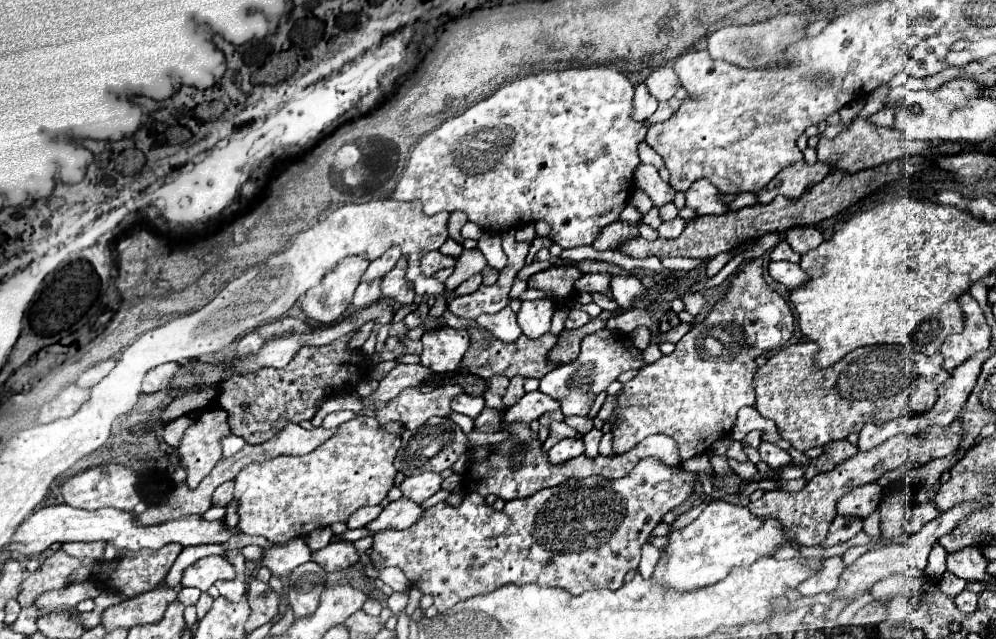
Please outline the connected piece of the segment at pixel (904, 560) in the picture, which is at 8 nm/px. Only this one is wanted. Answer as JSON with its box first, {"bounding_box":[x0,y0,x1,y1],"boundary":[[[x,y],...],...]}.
{"bounding_box":[837,503,979,601],"boundary":[[[961,503],[961,505],[957,505],[957,507],[953,507],[953,509],[945,511],[945,513],[941,513],[937,519],[929,521],[919,533],[909,535],[909,541],[907,541],[907,543],[901,543],[901,545],[895,545],[895,543],[893,543],[893,545],[883,545],[883,547],[879,547],[879,549],[873,549],[873,551],[861,555],[853,565],[849,565],[849,567],[843,571],[841,579],[847,579],[847,581],[841,583],[841,579],[839,579],[839,589],[837,589],[837,595],[839,595],[839,597],[837,597],[837,599],[841,599],[841,601],[853,601],[853,599],[861,597],[863,593],[867,593],[877,581],[881,581],[881,579],[885,579],[885,577],[889,577],[889,575],[893,575],[893,573],[903,573],[907,567],[925,569],[925,567],[927,567],[927,557],[929,557],[929,551],[931,551],[933,543],[935,543],[939,537],[947,535],[947,533],[957,525],[957,521],[965,519],[965,517],[967,517],[971,511],[975,511],[977,507],[979,507],[979,503]]]}

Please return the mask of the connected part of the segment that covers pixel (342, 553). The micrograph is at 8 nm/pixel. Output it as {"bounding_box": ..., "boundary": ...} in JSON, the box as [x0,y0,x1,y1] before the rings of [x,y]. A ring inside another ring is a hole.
{"bounding_box":[311,541,359,571],"boundary":[[[335,541],[319,551],[313,551],[311,561],[321,565],[325,571],[341,571],[341,569],[347,569],[349,565],[353,565],[355,561],[359,561],[359,557],[351,543]]]}

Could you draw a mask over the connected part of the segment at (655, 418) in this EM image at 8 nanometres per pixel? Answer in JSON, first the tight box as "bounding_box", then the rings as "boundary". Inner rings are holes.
{"bounding_box":[609,257,793,461],"boundary":[[[761,257],[751,259],[743,267],[743,271],[737,273],[737,277],[727,287],[725,295],[713,305],[707,317],[697,321],[693,329],[679,339],[675,351],[671,355],[663,355],[655,363],[647,363],[645,367],[641,367],[639,373],[629,383],[625,383],[623,389],[615,395],[617,407],[609,419],[613,425],[613,453],[625,453],[637,443],[641,443],[645,437],[653,433],[663,433],[677,441],[681,461],[687,461],[695,455],[707,453],[717,439],[731,433],[737,411],[741,407],[755,405],[753,377],[759,369],[755,357],[775,351],[779,345],[783,345],[781,327],[785,329],[785,343],[793,333],[793,315],[787,303],[765,283],[761,265]]]}

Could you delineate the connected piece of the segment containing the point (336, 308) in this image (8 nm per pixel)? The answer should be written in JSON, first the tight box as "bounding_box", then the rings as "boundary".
{"bounding_box":[301,255,369,325],"boundary":[[[353,255],[337,263],[337,267],[329,271],[317,287],[311,287],[305,293],[301,303],[303,313],[321,325],[335,323],[349,309],[351,297],[361,283],[367,265],[369,259],[363,255]]]}

